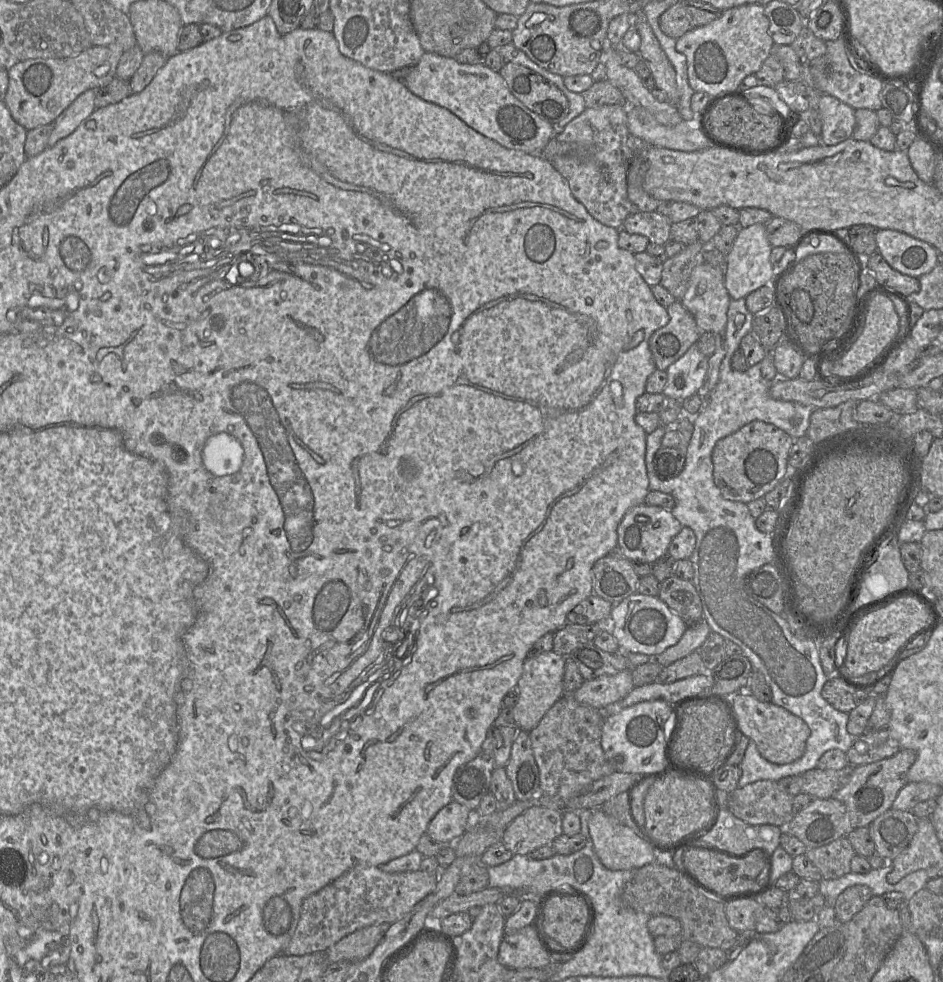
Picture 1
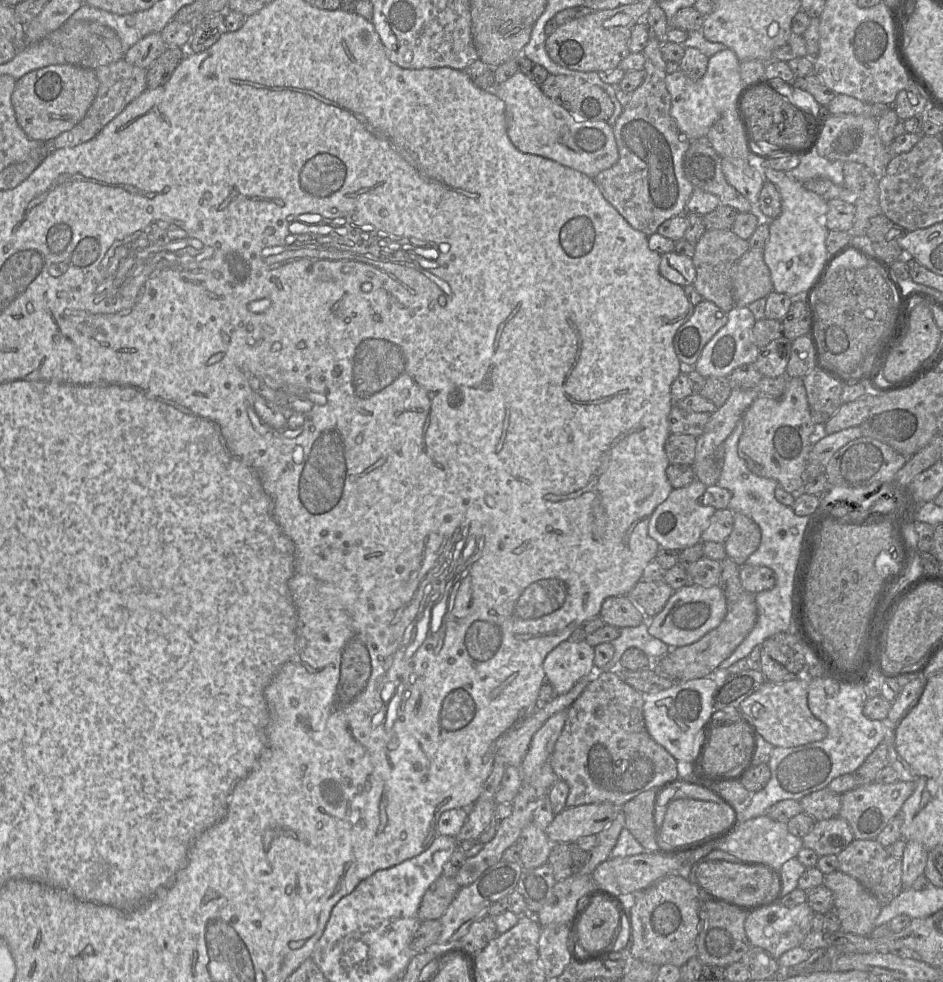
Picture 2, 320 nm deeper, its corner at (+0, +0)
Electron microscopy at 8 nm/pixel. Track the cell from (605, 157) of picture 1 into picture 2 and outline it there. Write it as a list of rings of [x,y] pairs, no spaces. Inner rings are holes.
[[[649,37],[642,52],[645,63],[643,83],[631,93],[630,100],[612,124],[618,148],[618,161],[610,168],[593,177],[604,198],[636,230],[650,236],[666,220],[685,212],[686,203],[694,191],[694,186],[684,173],[684,154],[690,146],[690,140],[684,137],[670,115],[671,98],[665,85],[666,61],[660,51],[660,42]]]

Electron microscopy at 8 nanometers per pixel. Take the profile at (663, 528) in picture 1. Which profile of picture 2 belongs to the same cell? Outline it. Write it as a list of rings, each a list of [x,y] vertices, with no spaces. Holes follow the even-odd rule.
[[[694,479],[685,487],[673,489],[667,499],[653,511],[649,518],[648,534],[660,548],[682,551],[700,543],[701,535],[716,511],[713,506],[703,506],[698,503],[698,499],[706,489],[705,484]]]

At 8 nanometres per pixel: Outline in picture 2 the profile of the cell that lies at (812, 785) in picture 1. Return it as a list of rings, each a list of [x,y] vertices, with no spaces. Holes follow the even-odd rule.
[[[825,787],[804,796],[800,800],[803,812],[814,819],[821,821],[839,816],[841,795]]]

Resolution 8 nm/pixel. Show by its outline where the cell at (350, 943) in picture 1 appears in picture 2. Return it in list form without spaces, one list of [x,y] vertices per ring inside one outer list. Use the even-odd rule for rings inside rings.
[[[440,876],[423,895],[418,911],[421,922],[440,919],[460,888],[454,877]]]

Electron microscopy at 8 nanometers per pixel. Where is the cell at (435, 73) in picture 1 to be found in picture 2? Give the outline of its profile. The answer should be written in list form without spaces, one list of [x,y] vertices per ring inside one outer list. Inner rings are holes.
[[[518,71],[503,83],[486,89],[505,102],[507,134],[513,145],[524,153],[551,159],[593,178],[612,167],[619,158],[609,121],[582,120],[548,98],[540,86]]]

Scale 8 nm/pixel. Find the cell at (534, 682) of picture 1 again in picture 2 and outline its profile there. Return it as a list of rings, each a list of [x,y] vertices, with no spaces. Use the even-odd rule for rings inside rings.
[[[585,640],[563,641],[547,654],[543,669],[555,695],[567,693],[579,680],[595,674],[594,654]]]

